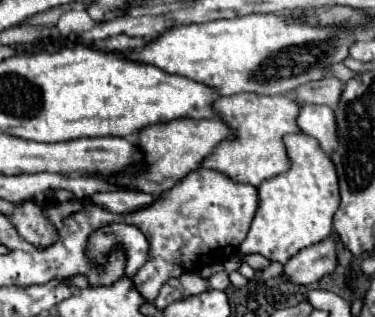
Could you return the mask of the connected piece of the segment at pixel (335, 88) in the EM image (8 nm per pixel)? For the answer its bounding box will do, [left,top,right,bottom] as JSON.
[293,76,343,108]

